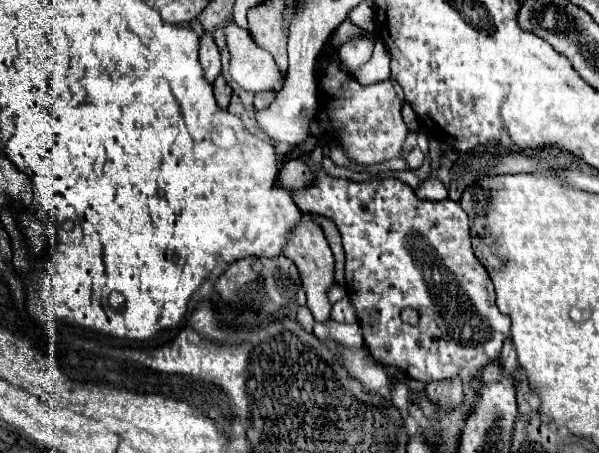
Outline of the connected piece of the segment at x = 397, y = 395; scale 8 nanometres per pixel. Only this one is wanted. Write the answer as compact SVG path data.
M392 384L392 402L394 406L398 406L398 410L402 412L402 418L406 420L408 418L408 408L406 408L406 402L408 402L408 394L410 394L410 388L406 384Z

